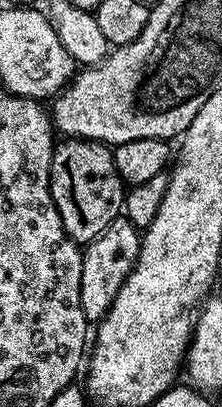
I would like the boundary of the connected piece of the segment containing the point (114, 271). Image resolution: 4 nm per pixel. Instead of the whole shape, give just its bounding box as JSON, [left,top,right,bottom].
[79,215,141,323]

